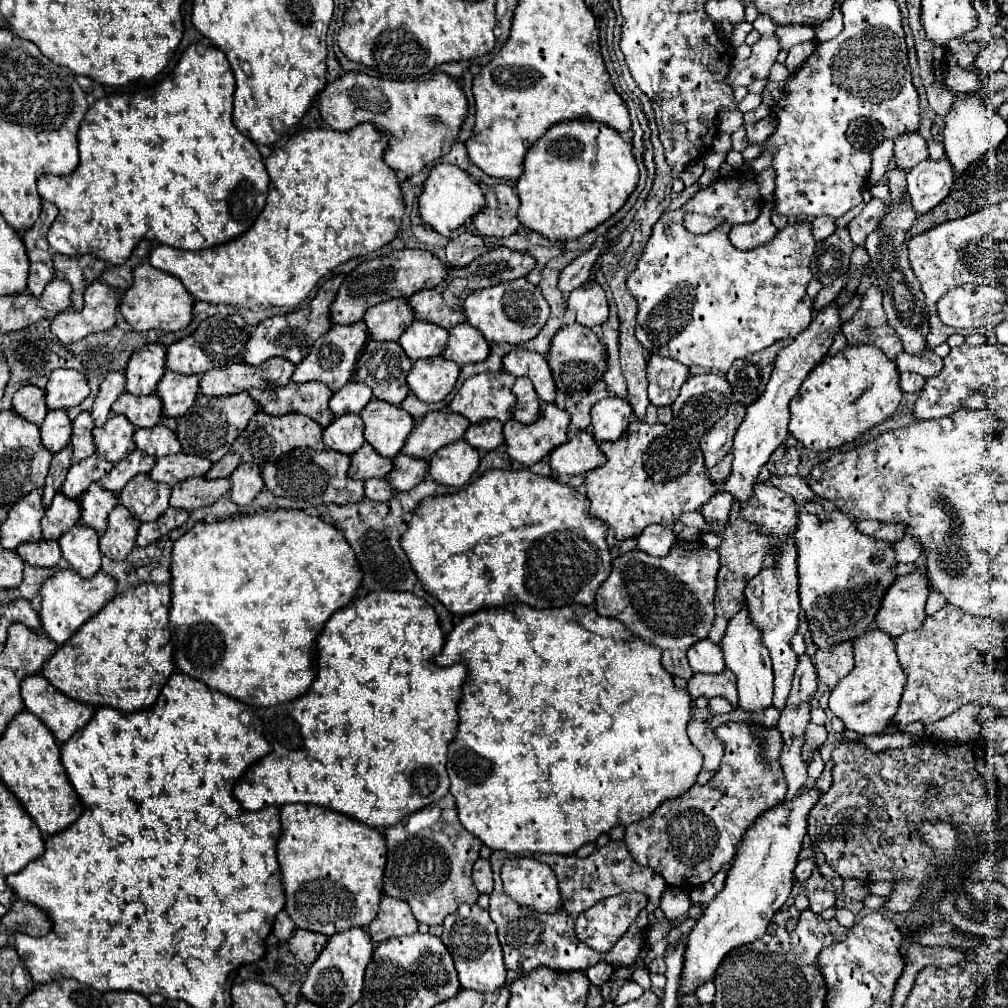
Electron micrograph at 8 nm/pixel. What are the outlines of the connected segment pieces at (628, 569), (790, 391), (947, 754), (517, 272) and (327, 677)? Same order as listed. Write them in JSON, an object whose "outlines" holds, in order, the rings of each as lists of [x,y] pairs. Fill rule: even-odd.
{"outlines":[[[[678,540],[664,558],[654,558],[640,550],[626,552],[612,562],[612,574],[598,588],[596,612],[624,622],[630,632],[656,644],[662,650],[664,668],[672,676],[690,680],[694,672],[686,660],[686,650],[706,638],[714,622],[718,568],[718,552],[700,540]]],[[[832,302],[830,306],[826,306],[824,310],[820,310],[812,318],[806,332],[800,332],[776,356],[774,370],[772,370],[770,382],[766,384],[766,390],[762,392],[762,396],[756,402],[752,402],[748,406],[746,416],[744,416],[740,428],[738,428],[736,436],[734,436],[734,448],[732,448],[734,464],[732,464],[732,474],[724,484],[724,490],[730,492],[732,496],[736,496],[736,506],[740,506],[742,502],[746,502],[752,496],[752,488],[756,484],[760,468],[768,462],[770,454],[786,440],[786,436],[788,436],[788,414],[790,414],[788,404],[798,394],[802,380],[806,380],[810,370],[826,356],[828,348],[834,342],[836,332],[840,332],[840,326],[842,326],[840,304]]],[[[850,740],[836,744],[832,758],[834,784],[810,810],[808,834],[814,850],[826,856],[826,862],[842,880],[854,878],[868,884],[880,880],[898,882],[906,878],[924,880],[934,872],[934,850],[918,838],[918,828],[922,826],[922,822],[954,822],[954,828],[960,832],[960,850],[968,850],[974,838],[978,838],[984,830],[990,830],[998,820],[996,792],[992,786],[992,778],[996,784],[996,776],[992,772],[992,764],[988,762],[988,750],[978,742],[940,750],[932,740],[924,740],[912,748],[872,752],[862,742]],[[930,786],[940,786],[940,796],[926,798]]],[[[496,248],[496,250],[490,250],[490,252],[482,254],[480,258],[476,258],[474,262],[470,262],[464,268],[450,268],[446,280],[440,286],[430,288],[430,290],[420,290],[420,292],[412,294],[408,298],[408,304],[414,310],[414,318],[416,320],[438,324],[438,326],[450,330],[456,324],[460,324],[462,320],[466,320],[464,312],[462,312],[462,300],[470,292],[480,290],[480,288],[490,288],[490,286],[496,286],[500,282],[508,282],[508,280],[516,280],[516,278],[528,276],[534,266],[536,266],[534,258],[528,256],[528,254],[512,252],[508,248]]],[[[394,590],[370,592],[368,596],[356,598],[350,606],[334,612],[330,616],[330,620],[326,622],[322,634],[318,636],[318,674],[316,674],[316,680],[312,682],[310,690],[292,702],[272,706],[264,712],[262,720],[266,726],[266,740],[270,742],[272,752],[268,756],[264,756],[260,762],[256,762],[242,776],[242,780],[234,788],[236,800],[248,810],[260,810],[266,806],[284,806],[284,804],[294,804],[294,802],[318,804],[318,806],[336,810],[340,814],[346,814],[358,822],[372,826],[372,828],[394,826],[394,824],[402,822],[406,816],[438,802],[450,788],[450,780],[448,780],[448,772],[446,772],[446,756],[448,756],[448,744],[456,736],[456,728],[458,728],[458,720],[460,720],[458,704],[462,700],[462,684],[468,678],[466,666],[462,662],[456,662],[448,668],[434,664],[434,658],[442,652],[442,646],[444,646],[444,634],[438,624],[438,616],[436,616],[434,608],[426,600],[422,600],[414,594],[408,594],[408,592],[394,592]]]]}

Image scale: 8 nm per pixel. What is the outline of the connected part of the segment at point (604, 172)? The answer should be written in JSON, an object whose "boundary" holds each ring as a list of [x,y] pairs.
{"boundary":[[[594,120],[554,124],[524,158],[524,172],[516,186],[520,198],[518,220],[524,228],[548,240],[566,242],[578,238],[626,204],[638,186],[638,176],[632,146],[616,130]]]}

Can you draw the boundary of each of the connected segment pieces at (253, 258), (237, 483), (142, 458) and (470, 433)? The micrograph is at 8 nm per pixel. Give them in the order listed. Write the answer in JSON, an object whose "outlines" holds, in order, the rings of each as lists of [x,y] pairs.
{"outlines":[[[[360,124],[350,132],[336,132],[332,128],[298,132],[268,156],[268,200],[248,232],[236,240],[200,252],[156,246],[148,260],[154,268],[180,278],[196,300],[208,304],[232,304],[240,308],[258,308],[264,304],[278,308],[298,306],[332,268],[350,258],[380,250],[396,238],[404,216],[404,200],[396,172],[384,162],[386,148],[388,136],[372,124]]],[[[242,464],[238,466],[232,476],[232,490],[230,490],[230,500],[238,506],[248,506],[256,494],[264,488],[260,468],[254,464]]],[[[130,452],[126,458],[122,458],[118,464],[114,464],[114,468],[110,470],[110,474],[106,474],[98,484],[104,490],[110,490],[114,494],[120,494],[122,488],[138,474],[148,474],[156,464],[154,456],[148,456],[144,452]]],[[[484,420],[478,424],[470,424],[470,428],[464,434],[464,440],[474,446],[480,454],[486,454],[490,450],[496,450],[504,444],[502,436],[502,422],[498,420]]]]}

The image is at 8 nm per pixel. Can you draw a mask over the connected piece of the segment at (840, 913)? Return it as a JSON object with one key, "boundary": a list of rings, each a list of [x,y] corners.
{"boundary":[[[836,908],[836,920],[838,920],[838,924],[844,924],[848,928],[848,932],[852,932],[852,928],[856,924],[854,914],[850,910],[846,910],[846,908]]]}

